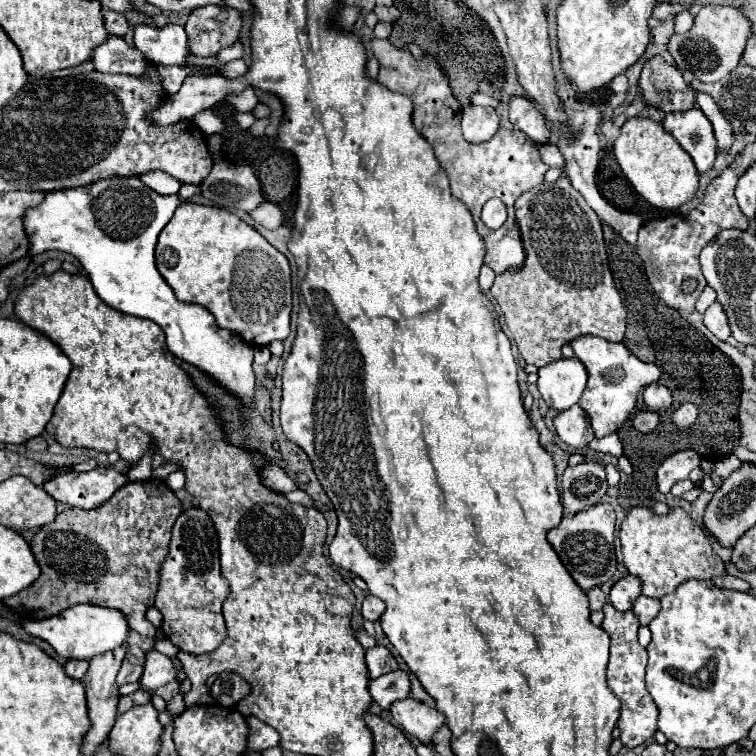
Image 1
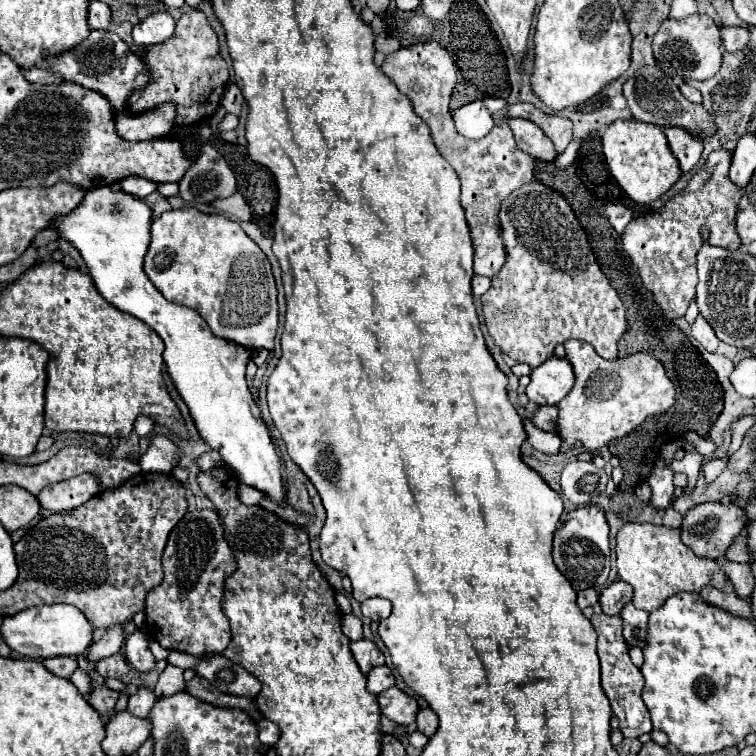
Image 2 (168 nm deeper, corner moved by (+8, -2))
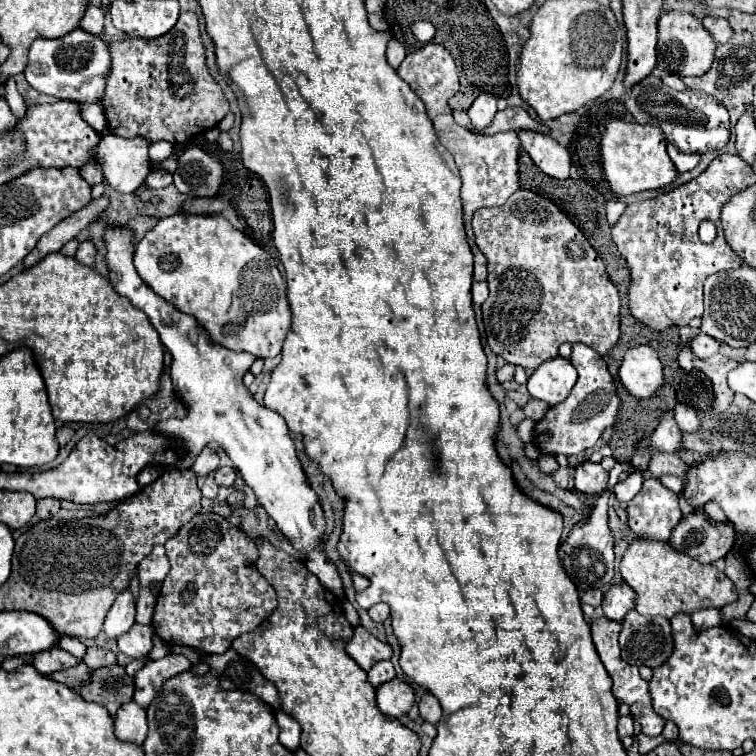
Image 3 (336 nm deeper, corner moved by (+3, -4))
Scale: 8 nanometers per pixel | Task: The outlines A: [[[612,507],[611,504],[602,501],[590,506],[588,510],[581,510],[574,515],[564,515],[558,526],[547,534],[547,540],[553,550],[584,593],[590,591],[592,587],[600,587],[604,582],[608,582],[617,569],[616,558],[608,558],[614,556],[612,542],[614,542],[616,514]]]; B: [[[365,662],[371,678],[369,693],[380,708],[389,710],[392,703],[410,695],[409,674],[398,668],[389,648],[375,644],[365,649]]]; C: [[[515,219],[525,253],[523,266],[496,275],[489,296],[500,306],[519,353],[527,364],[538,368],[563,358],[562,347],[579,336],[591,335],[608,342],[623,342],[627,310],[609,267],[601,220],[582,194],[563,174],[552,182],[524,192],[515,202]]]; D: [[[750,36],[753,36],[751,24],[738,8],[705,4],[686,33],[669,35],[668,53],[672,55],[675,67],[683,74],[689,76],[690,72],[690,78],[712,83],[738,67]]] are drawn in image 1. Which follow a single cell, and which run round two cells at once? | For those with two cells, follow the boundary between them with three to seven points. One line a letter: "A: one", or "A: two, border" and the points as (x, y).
A: one
B: two, border (399, 669), (388, 671), (371, 679)
C: one
D: one

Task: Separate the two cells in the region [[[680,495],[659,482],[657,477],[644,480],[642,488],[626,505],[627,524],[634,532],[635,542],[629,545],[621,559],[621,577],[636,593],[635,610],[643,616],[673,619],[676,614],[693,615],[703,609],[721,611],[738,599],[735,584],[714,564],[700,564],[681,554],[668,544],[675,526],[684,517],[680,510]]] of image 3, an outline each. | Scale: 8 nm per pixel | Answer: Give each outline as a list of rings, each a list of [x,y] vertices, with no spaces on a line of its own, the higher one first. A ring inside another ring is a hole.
[[[657,477],[644,480],[640,492],[626,505],[627,524],[636,538],[668,542],[675,526],[681,521],[681,517],[684,517],[680,510],[679,498],[680,495],[665,488]]]
[[[637,539],[621,559],[621,577],[636,593],[635,610],[643,616],[673,619],[676,614],[693,615],[703,609],[721,611],[738,599],[735,584],[714,564],[700,564],[662,541]]]

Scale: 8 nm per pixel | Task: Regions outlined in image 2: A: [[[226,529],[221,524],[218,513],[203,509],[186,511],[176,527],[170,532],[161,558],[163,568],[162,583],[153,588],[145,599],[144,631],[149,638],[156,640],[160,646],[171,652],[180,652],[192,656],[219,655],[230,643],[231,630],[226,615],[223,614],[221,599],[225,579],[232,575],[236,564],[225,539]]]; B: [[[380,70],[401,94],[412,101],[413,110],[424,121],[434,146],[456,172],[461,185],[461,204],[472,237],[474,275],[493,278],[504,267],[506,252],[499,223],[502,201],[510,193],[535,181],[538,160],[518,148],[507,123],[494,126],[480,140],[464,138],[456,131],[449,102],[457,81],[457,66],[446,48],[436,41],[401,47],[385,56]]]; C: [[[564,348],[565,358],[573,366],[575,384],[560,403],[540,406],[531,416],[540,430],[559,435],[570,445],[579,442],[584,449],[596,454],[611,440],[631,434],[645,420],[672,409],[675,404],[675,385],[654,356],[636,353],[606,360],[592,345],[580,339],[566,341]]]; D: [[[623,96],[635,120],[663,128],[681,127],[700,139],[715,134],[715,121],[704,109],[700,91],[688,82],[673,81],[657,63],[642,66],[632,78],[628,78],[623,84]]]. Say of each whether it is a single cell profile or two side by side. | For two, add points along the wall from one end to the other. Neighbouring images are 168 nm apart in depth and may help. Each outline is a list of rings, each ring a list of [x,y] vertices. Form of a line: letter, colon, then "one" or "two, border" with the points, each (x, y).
A: one
B: one
C: two, border (557, 405), (556, 430), (558, 434)
D: two, border (676, 82), (678, 89), (686, 98), (701, 105)

